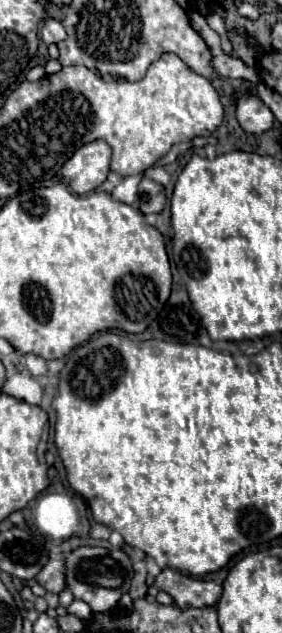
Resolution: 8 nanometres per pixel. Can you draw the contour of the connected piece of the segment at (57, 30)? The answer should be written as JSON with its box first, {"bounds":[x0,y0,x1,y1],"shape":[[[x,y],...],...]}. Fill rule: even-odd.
{"bounds":[41,17,67,45],"shape":[[[47,17],[45,23],[43,23],[43,29],[41,29],[41,39],[43,39],[47,45],[51,45],[51,43],[63,41],[65,37],[67,37],[67,35],[65,35],[65,29],[63,29],[61,21]]]}

